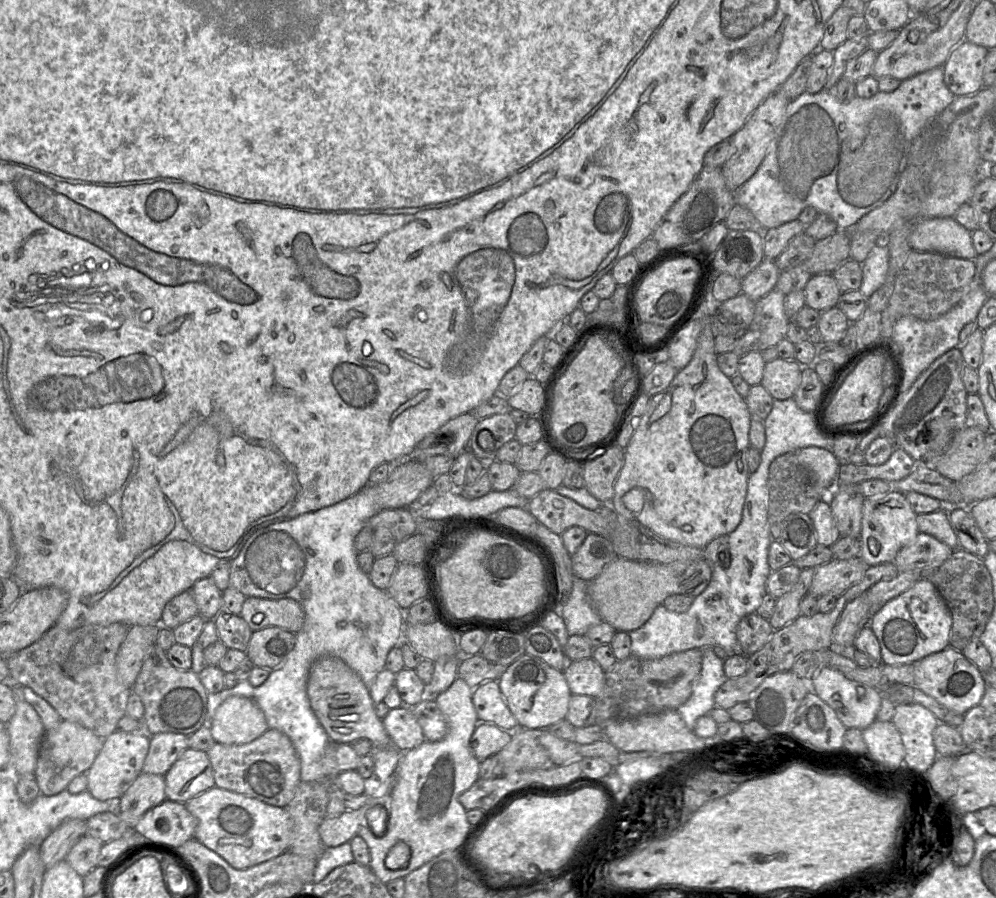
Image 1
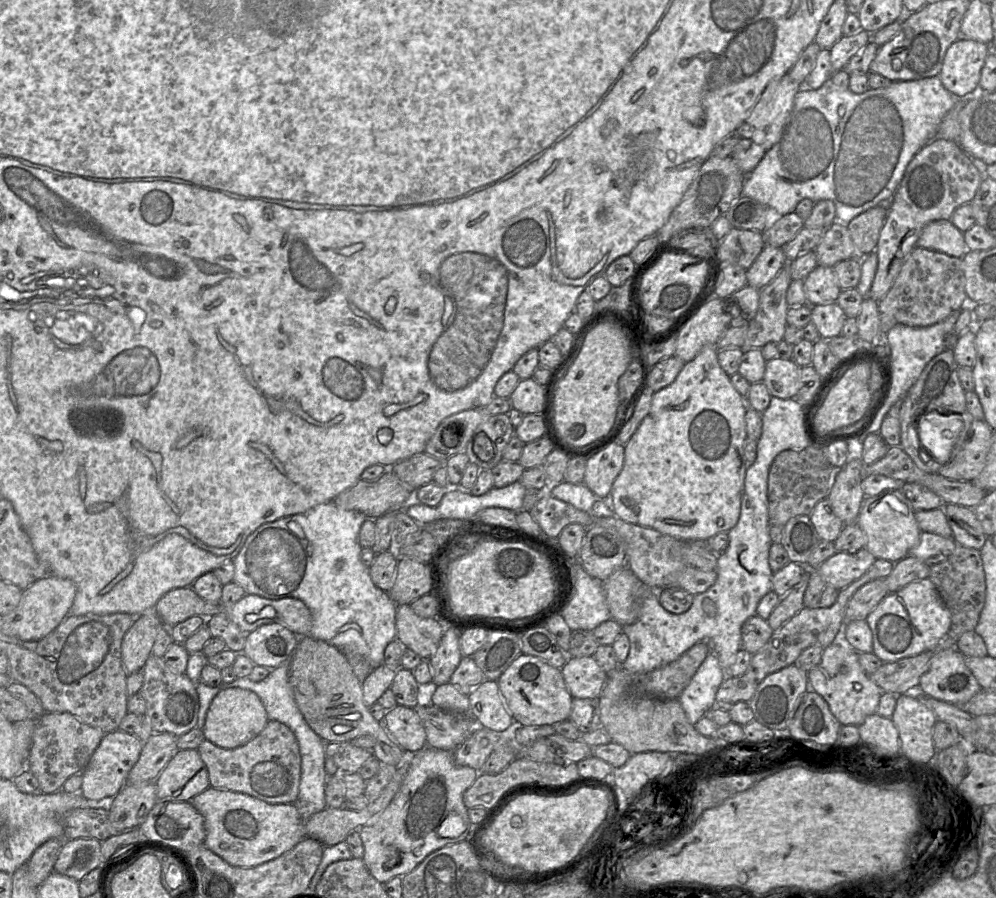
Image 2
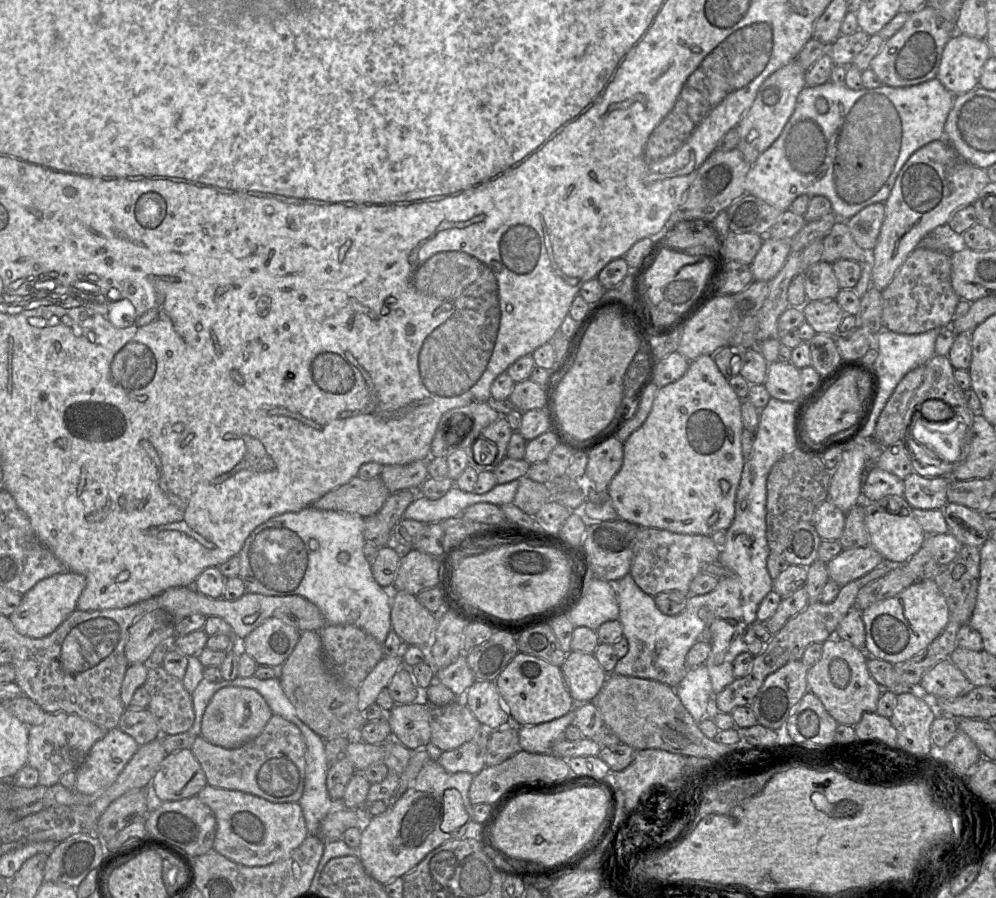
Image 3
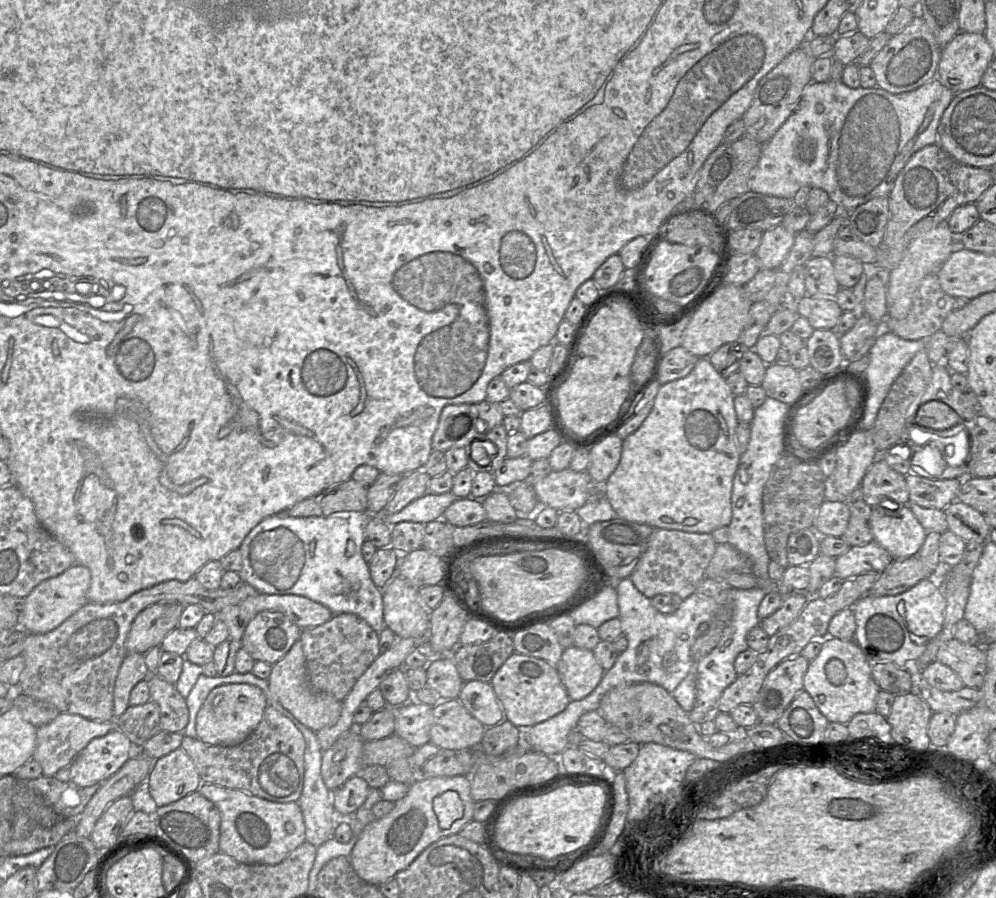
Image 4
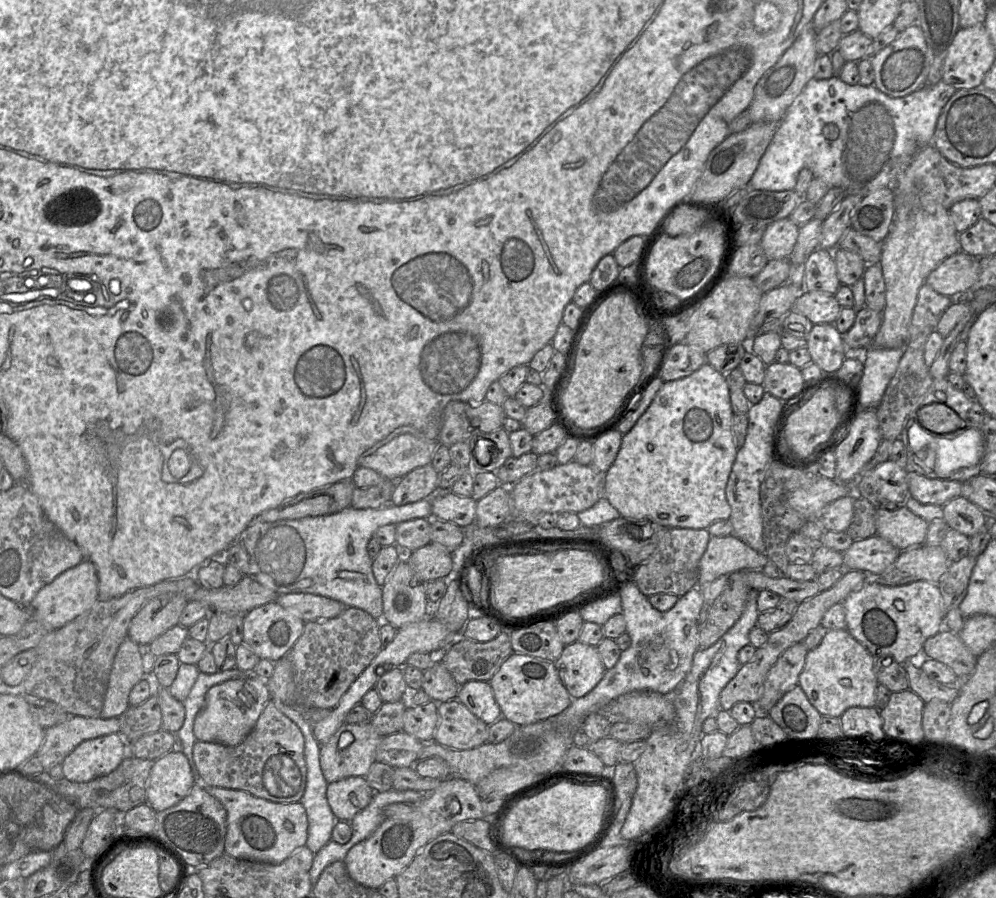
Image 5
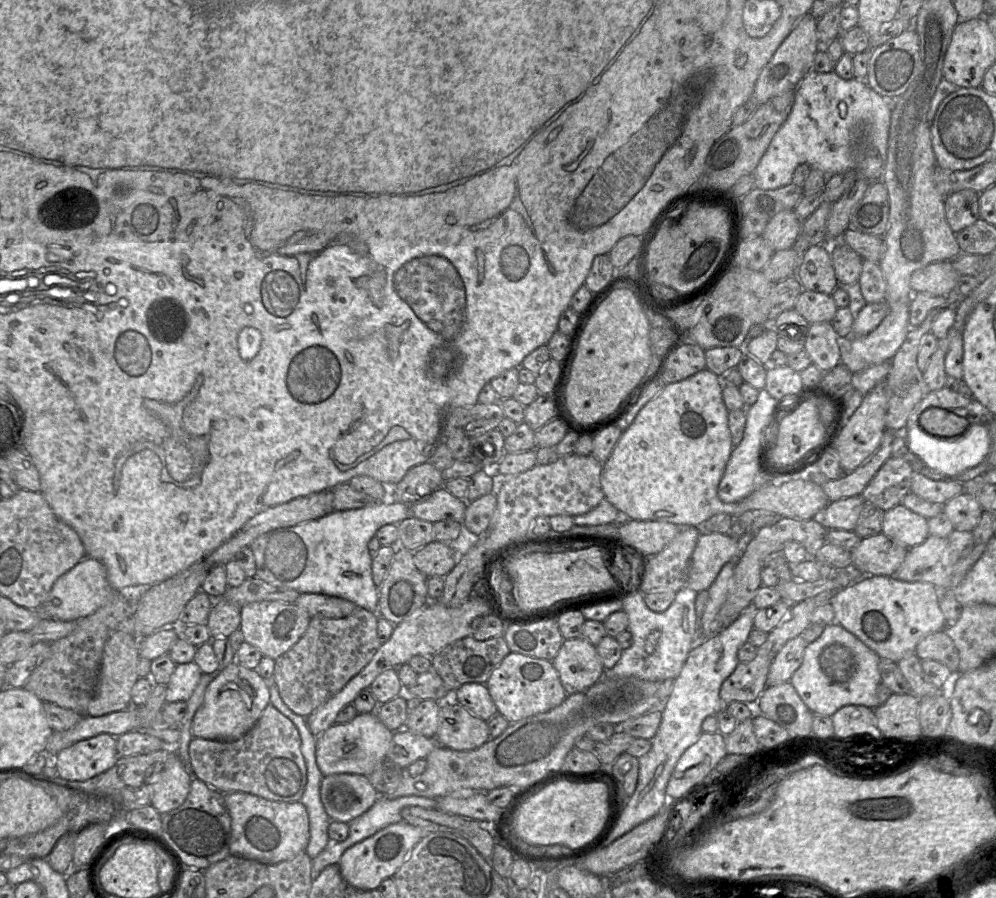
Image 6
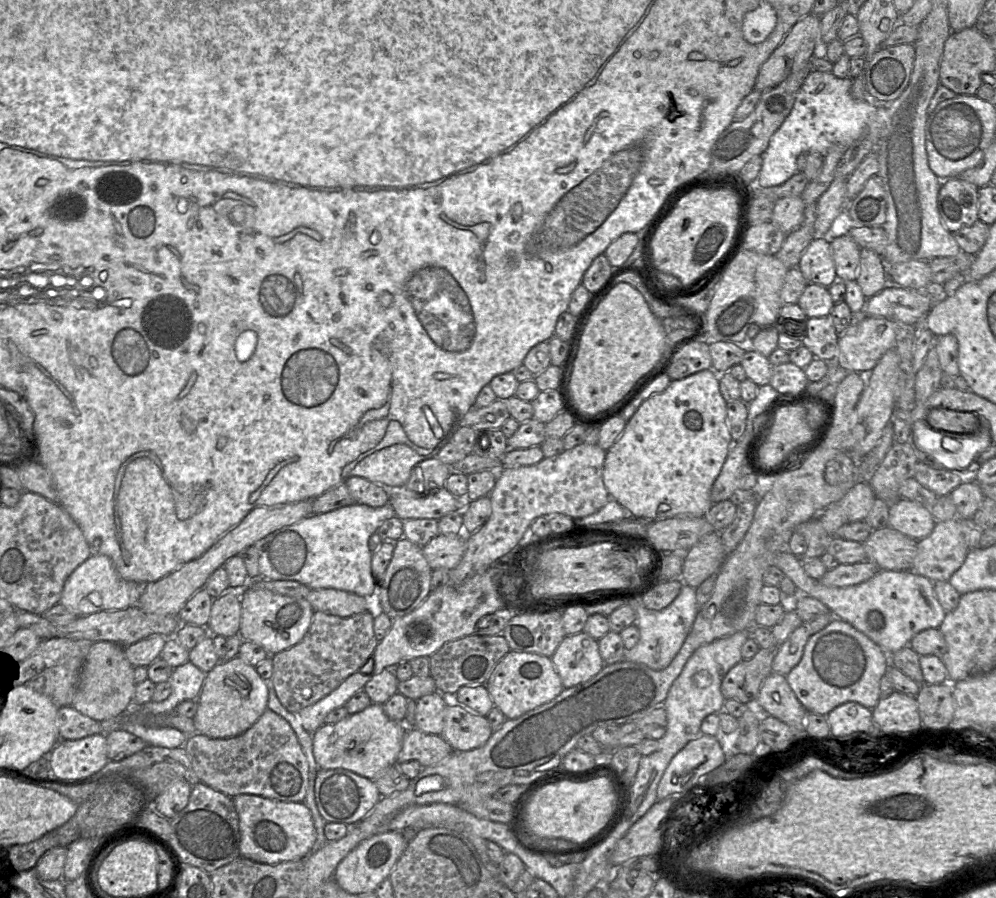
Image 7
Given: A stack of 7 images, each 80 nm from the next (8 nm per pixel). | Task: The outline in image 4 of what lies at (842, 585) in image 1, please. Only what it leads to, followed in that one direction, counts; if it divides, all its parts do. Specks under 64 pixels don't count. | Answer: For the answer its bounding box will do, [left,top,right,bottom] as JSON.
[835,540,894,580]

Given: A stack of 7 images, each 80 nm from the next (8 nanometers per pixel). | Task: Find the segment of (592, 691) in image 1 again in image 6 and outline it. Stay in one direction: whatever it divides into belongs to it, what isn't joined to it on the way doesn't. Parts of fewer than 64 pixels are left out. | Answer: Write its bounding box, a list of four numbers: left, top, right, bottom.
[551,636,605,695]

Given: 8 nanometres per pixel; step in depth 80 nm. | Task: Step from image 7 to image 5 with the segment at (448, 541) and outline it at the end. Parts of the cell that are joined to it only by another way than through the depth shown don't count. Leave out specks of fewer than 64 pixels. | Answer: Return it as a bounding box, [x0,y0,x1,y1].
[408,542,452,583]

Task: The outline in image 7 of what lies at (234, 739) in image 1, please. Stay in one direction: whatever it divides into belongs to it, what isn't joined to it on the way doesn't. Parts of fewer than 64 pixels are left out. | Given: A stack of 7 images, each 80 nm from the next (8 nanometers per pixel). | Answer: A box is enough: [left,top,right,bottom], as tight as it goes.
[193,656,268,739]

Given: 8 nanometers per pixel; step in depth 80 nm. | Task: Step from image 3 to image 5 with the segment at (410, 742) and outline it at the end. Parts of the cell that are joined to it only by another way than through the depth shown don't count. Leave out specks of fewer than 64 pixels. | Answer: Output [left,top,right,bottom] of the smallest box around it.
[403,703,437,743]

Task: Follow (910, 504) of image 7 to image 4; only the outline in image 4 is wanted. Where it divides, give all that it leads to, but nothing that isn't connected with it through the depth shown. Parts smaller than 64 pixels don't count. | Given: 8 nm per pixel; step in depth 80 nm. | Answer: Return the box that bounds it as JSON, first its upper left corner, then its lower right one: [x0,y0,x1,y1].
[870,499,927,559]

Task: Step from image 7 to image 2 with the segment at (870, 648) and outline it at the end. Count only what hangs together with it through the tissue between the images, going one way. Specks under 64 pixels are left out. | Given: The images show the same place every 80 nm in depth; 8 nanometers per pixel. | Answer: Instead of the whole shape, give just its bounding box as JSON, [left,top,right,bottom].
[807,640,884,725]

